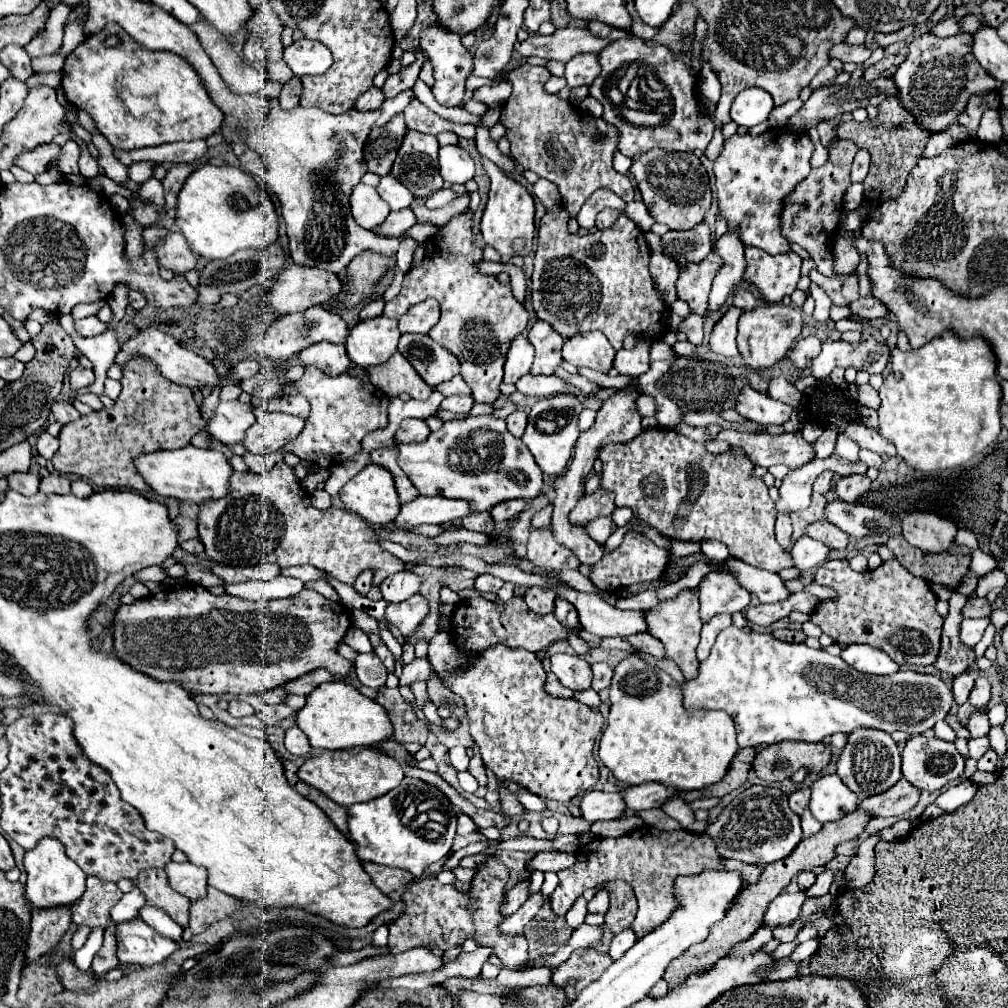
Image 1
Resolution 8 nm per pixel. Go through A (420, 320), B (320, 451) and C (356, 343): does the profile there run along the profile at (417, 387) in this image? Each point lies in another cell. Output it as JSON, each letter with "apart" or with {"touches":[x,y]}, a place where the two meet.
{"A":"apart","B":{"touches":[378,388]},"C":{"touches":[381,363]}}

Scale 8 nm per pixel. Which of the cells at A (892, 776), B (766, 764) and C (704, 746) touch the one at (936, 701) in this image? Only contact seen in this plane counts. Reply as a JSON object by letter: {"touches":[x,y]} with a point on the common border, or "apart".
{"A":{"touches":[870,728]},"B":{"touches":[796,740]},"C":{"touches":[712,708]}}

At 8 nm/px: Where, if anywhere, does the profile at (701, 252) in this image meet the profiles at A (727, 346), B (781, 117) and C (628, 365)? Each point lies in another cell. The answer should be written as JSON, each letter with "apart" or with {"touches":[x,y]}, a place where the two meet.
{"A":"apart","B":"apart","C":"apart"}

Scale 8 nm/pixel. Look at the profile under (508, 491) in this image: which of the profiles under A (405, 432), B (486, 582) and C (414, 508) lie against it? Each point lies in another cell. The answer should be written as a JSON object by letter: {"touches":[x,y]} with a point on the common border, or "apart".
{"A":{"touches":[414,441]},"B":"apart","C":{"touches":[450,497]}}

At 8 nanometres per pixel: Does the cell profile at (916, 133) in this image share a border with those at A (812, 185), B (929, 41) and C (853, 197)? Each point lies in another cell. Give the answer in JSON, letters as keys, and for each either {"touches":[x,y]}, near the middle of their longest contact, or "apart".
{"A":{"touches":[851,141]},"B":{"touches":[913,115]},"C":{"touches":[863,192]}}

